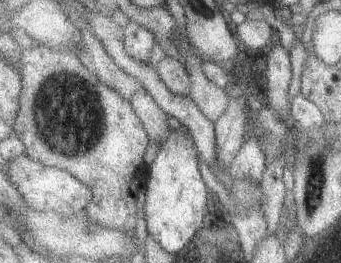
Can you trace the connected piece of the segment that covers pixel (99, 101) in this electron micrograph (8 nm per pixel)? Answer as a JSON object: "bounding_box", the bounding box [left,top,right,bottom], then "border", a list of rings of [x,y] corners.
{"bounding_box":[16,46,151,236],"border":[[[36,46],[34,50],[26,50],[22,56],[22,80],[24,80],[24,90],[22,90],[22,108],[18,114],[18,122],[16,122],[16,132],[20,136],[20,140],[26,144],[26,152],[30,158],[46,164],[46,166],[58,166],[62,170],[68,170],[70,174],[74,174],[76,178],[82,178],[82,182],[86,182],[86,186],[90,186],[94,190],[94,200],[91,201],[89,207],[86,207],[86,218],[88,220],[96,220],[99,225],[106,228],[114,228],[121,230],[125,235],[134,236],[134,230],[138,226],[138,192],[142,190],[142,172],[146,170],[147,162],[145,154],[151,145],[149,131],[146,130],[145,123],[139,117],[139,114],[133,109],[128,102],[117,90],[102,82],[98,75],[88,70],[82,59],[78,55],[48,48],[48,46]]]}

